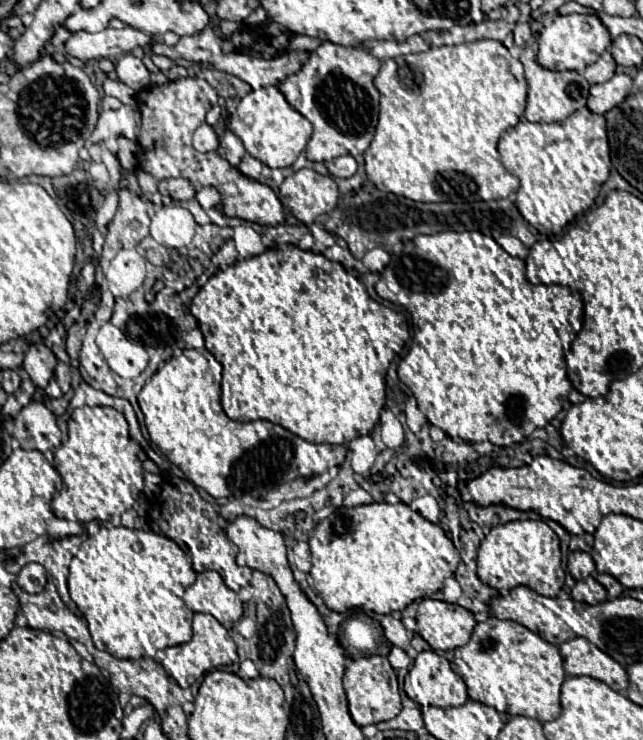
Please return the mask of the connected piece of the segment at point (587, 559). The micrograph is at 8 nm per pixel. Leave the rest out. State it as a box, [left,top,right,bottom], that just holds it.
[568,551,596,581]

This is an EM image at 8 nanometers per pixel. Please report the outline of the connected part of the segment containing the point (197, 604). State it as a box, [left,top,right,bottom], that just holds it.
[184,571,242,627]

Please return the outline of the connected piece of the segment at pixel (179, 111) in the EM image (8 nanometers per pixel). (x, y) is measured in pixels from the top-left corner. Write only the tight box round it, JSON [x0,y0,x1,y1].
[138,77,286,225]

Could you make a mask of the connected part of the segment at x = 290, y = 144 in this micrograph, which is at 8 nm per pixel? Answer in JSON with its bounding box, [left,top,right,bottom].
[228,87,312,169]

